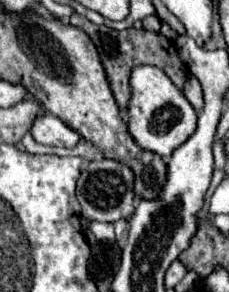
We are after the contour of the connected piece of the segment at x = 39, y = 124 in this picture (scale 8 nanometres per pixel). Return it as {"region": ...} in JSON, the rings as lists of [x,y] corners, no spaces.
{"region":[[[48,113],[42,117],[36,117],[30,133],[38,143],[68,147],[68,149],[74,147],[82,139],[72,127],[68,127],[64,121],[60,121],[54,115],[48,115]]]}

